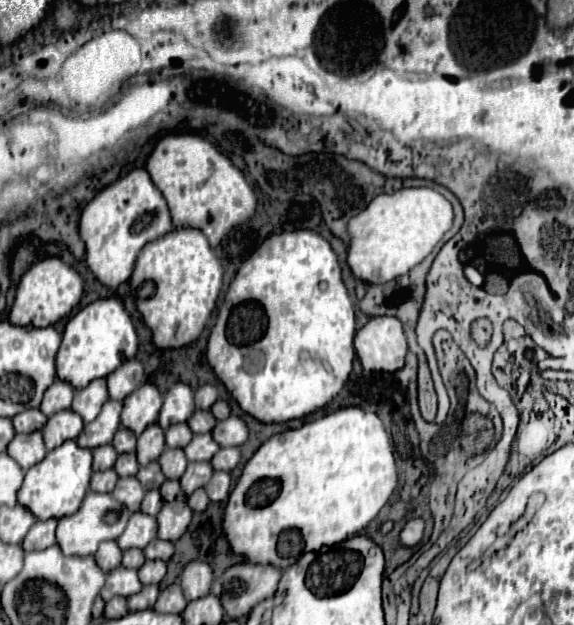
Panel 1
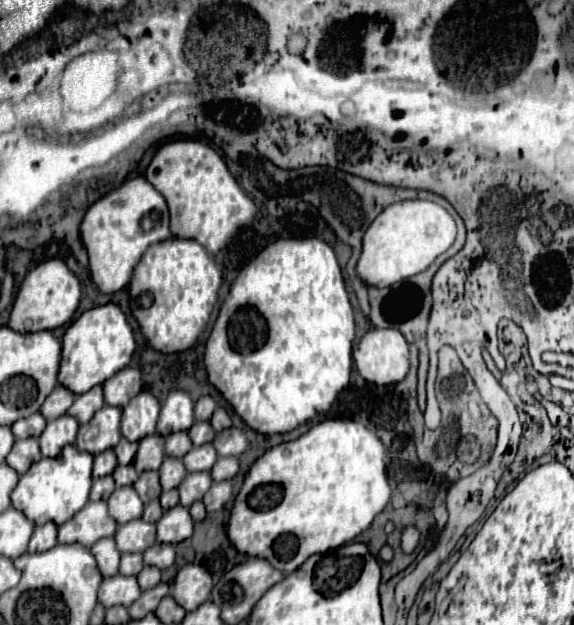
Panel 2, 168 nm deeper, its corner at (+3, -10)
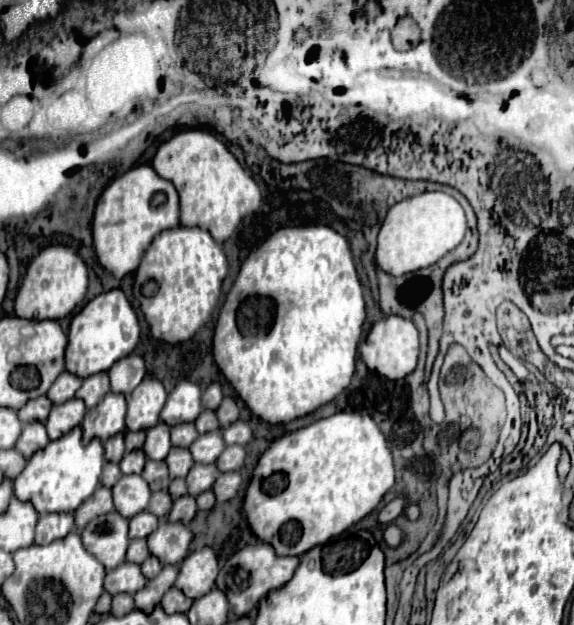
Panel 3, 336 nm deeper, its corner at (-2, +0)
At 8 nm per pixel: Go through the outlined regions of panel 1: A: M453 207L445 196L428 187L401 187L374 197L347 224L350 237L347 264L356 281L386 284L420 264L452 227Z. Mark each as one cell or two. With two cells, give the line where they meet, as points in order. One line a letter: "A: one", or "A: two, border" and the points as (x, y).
A: one

